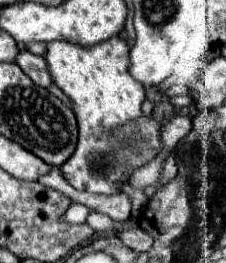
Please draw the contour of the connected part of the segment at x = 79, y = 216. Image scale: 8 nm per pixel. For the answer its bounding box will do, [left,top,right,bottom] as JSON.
[61,202,91,224]

